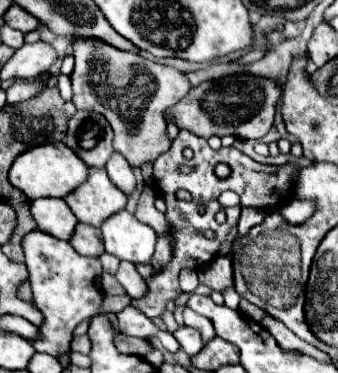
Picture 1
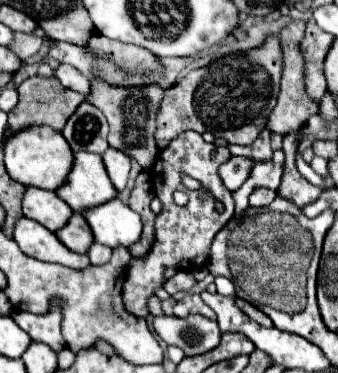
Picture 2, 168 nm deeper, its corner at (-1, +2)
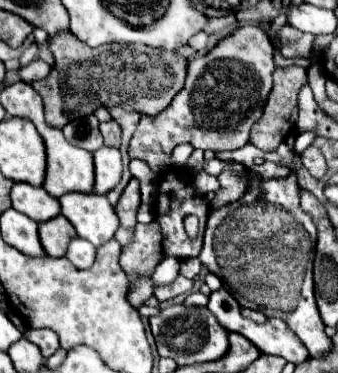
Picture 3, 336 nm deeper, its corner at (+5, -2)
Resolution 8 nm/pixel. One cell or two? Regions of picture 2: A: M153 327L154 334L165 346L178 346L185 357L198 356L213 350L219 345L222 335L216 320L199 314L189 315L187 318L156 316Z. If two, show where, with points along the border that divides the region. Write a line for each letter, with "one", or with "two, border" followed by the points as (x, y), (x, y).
A: one

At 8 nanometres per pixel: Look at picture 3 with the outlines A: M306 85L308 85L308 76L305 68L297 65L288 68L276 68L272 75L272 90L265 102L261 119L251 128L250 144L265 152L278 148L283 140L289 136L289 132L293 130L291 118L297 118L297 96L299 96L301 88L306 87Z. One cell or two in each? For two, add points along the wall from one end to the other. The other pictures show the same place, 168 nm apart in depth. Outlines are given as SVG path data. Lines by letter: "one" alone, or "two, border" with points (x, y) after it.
A: one

